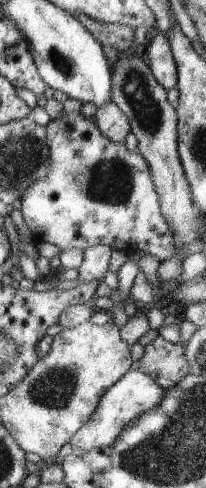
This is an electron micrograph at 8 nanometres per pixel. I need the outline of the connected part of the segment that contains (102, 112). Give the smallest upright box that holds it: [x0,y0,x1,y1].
[93,101,130,142]

